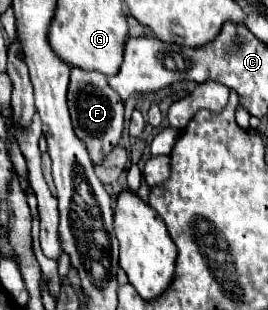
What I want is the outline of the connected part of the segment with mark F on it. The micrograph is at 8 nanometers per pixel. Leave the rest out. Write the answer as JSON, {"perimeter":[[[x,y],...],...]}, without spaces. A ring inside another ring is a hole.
{"perimeter":[[[72,68],[68,84],[68,108],[76,136],[84,142],[92,162],[100,164],[114,150],[122,136],[124,104],[120,96],[108,86],[106,76],[98,72],[84,72],[80,68]],[[88,86],[92,86],[92,92],[88,92]]]}

